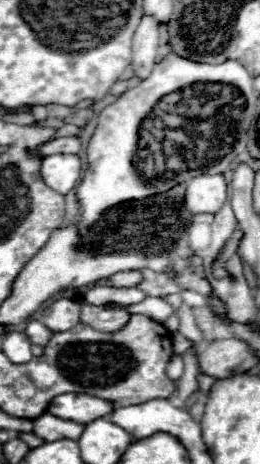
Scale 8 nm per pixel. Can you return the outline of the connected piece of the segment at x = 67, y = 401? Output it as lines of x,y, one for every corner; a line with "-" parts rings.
61,394
49,406
51,414
79,424
109,416
111,410
115,410
113,402
103,402
103,398
91,398
89,394

